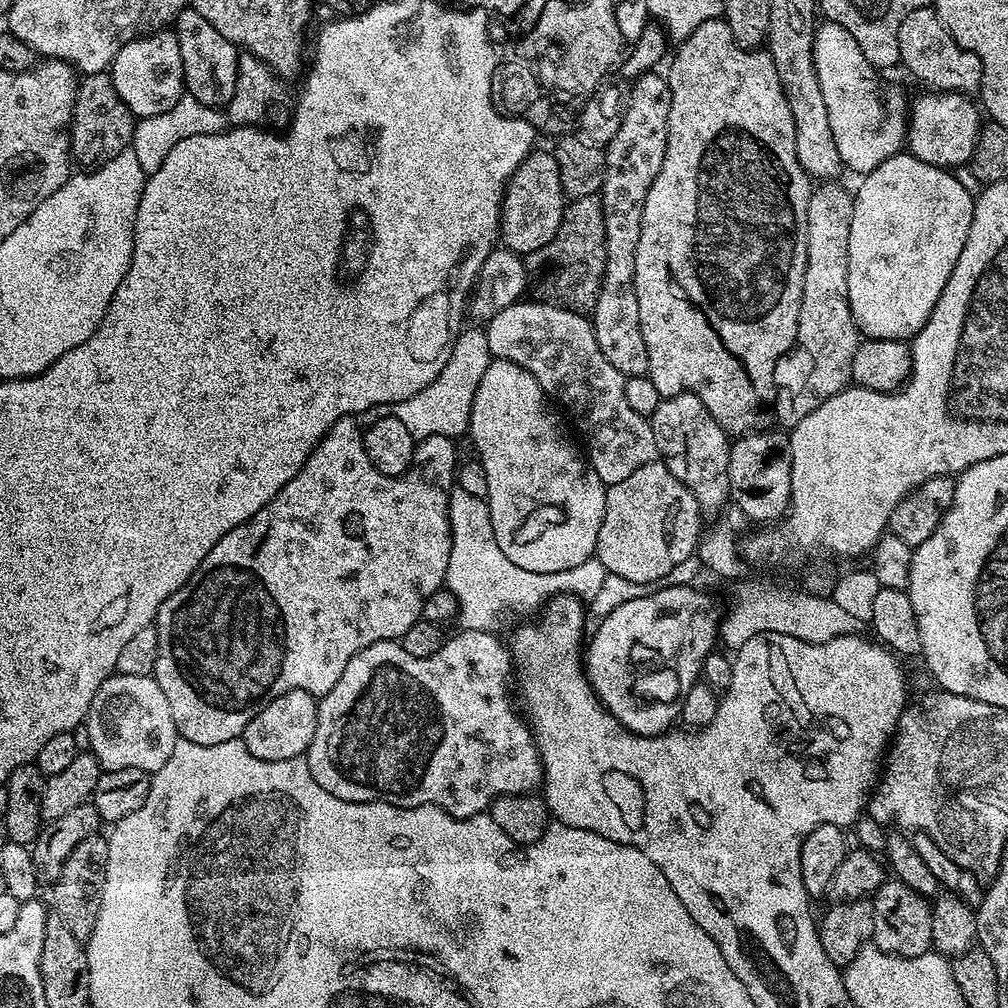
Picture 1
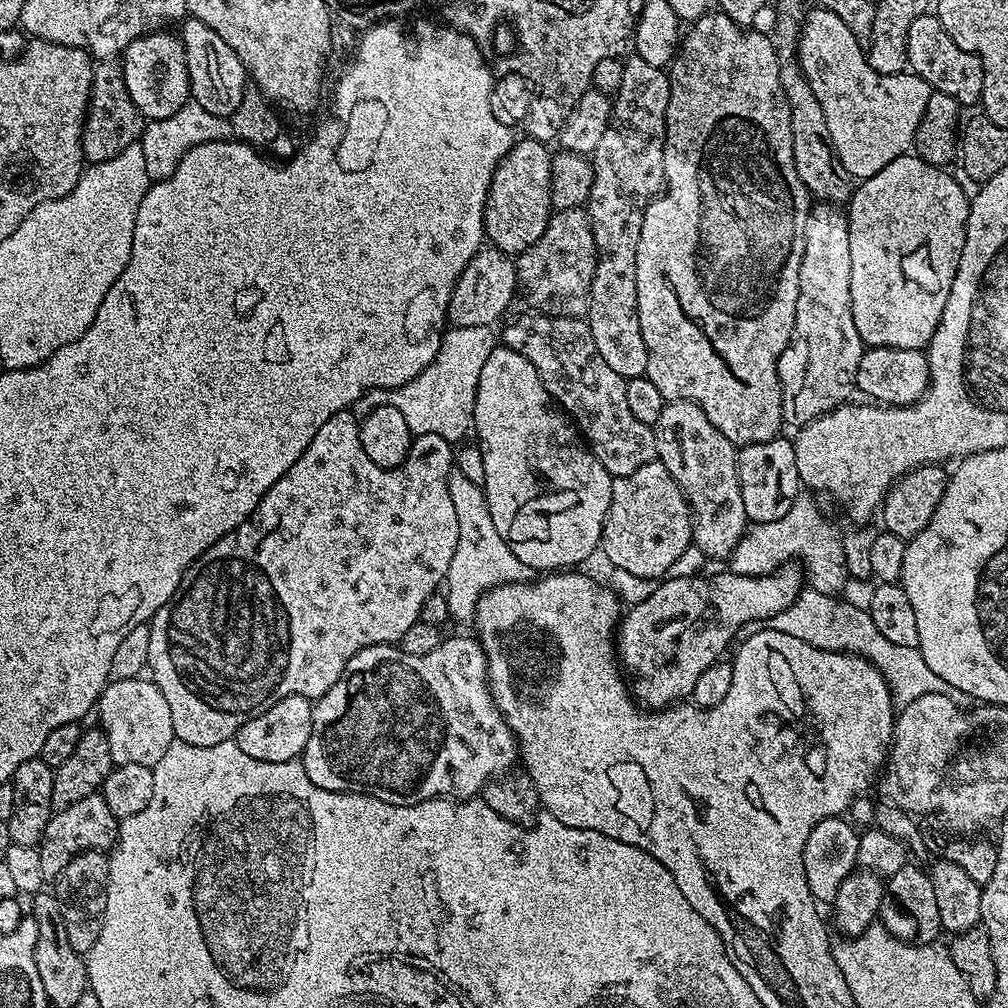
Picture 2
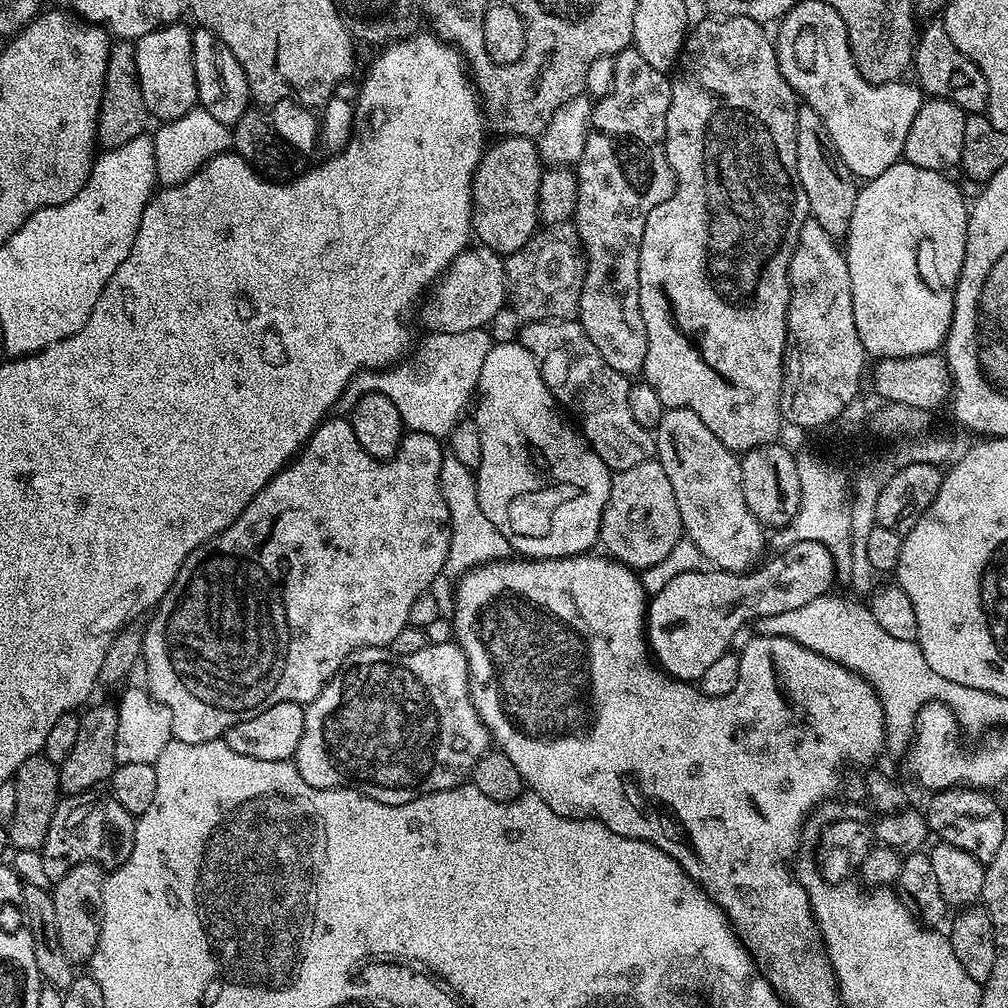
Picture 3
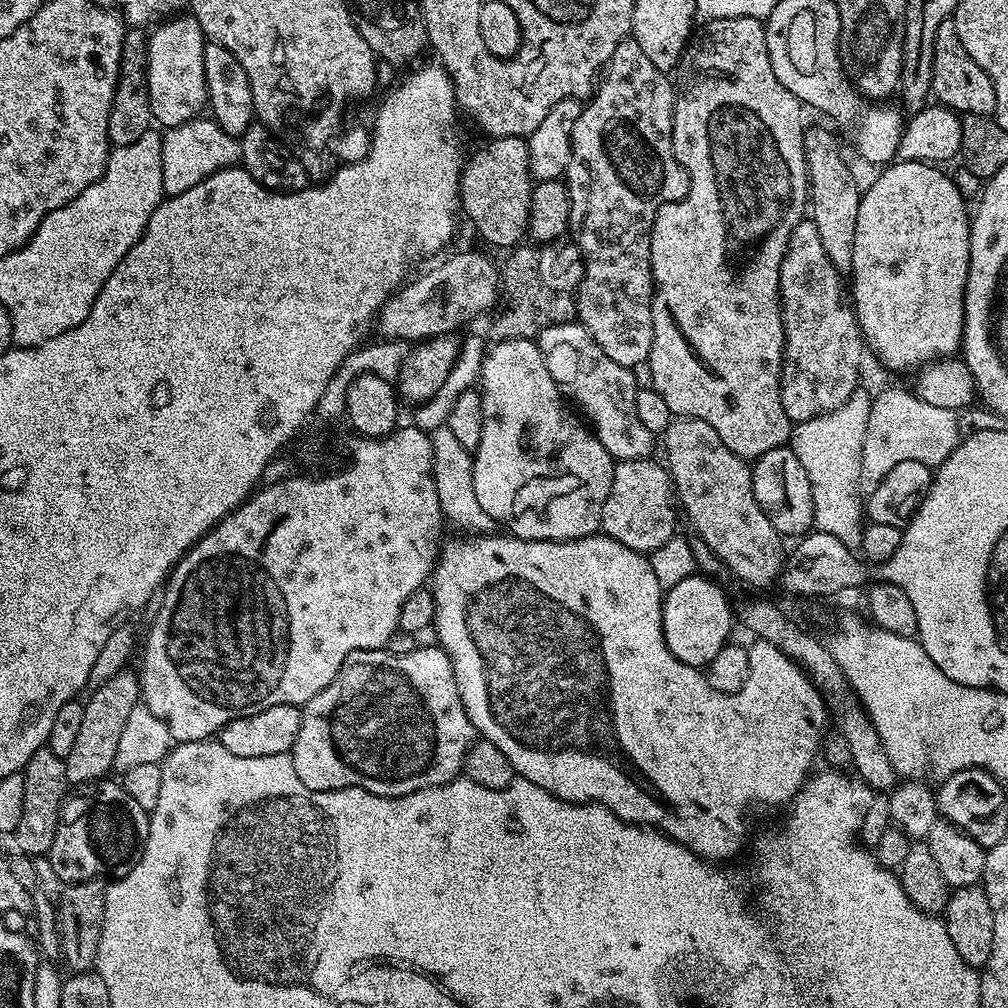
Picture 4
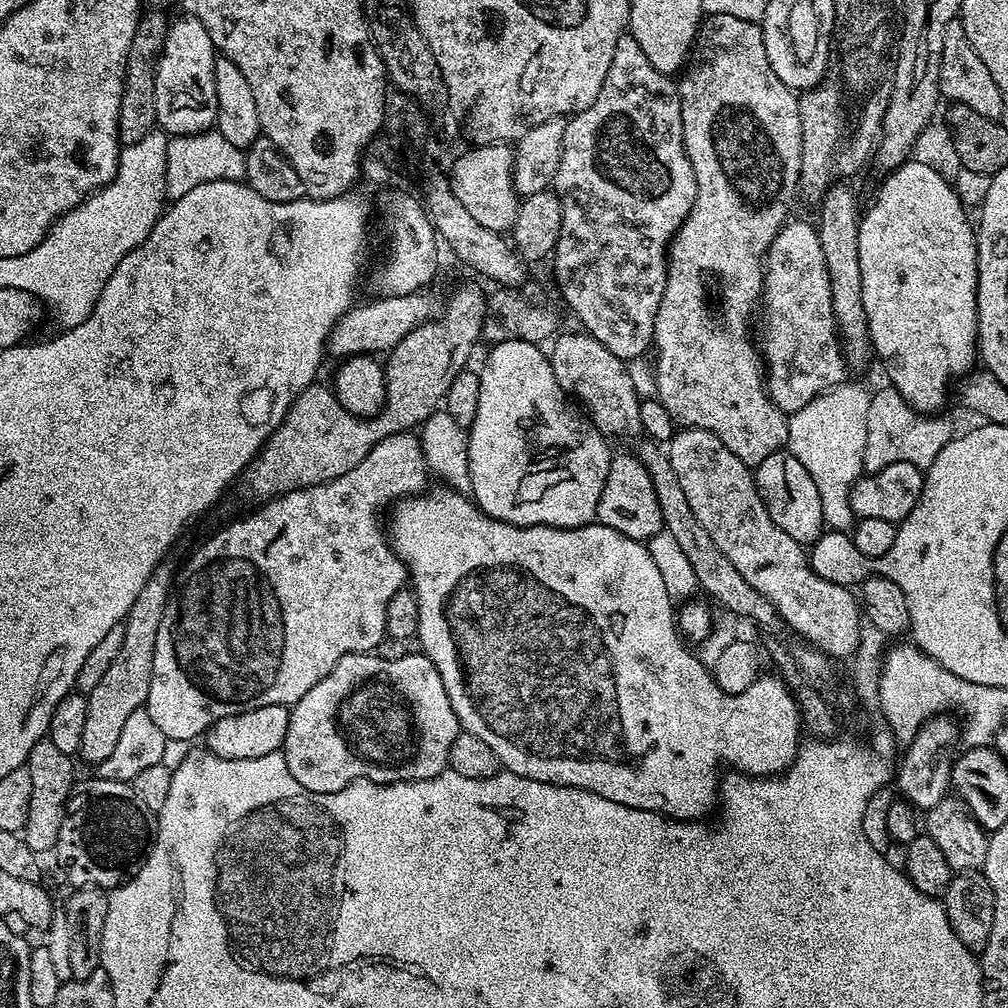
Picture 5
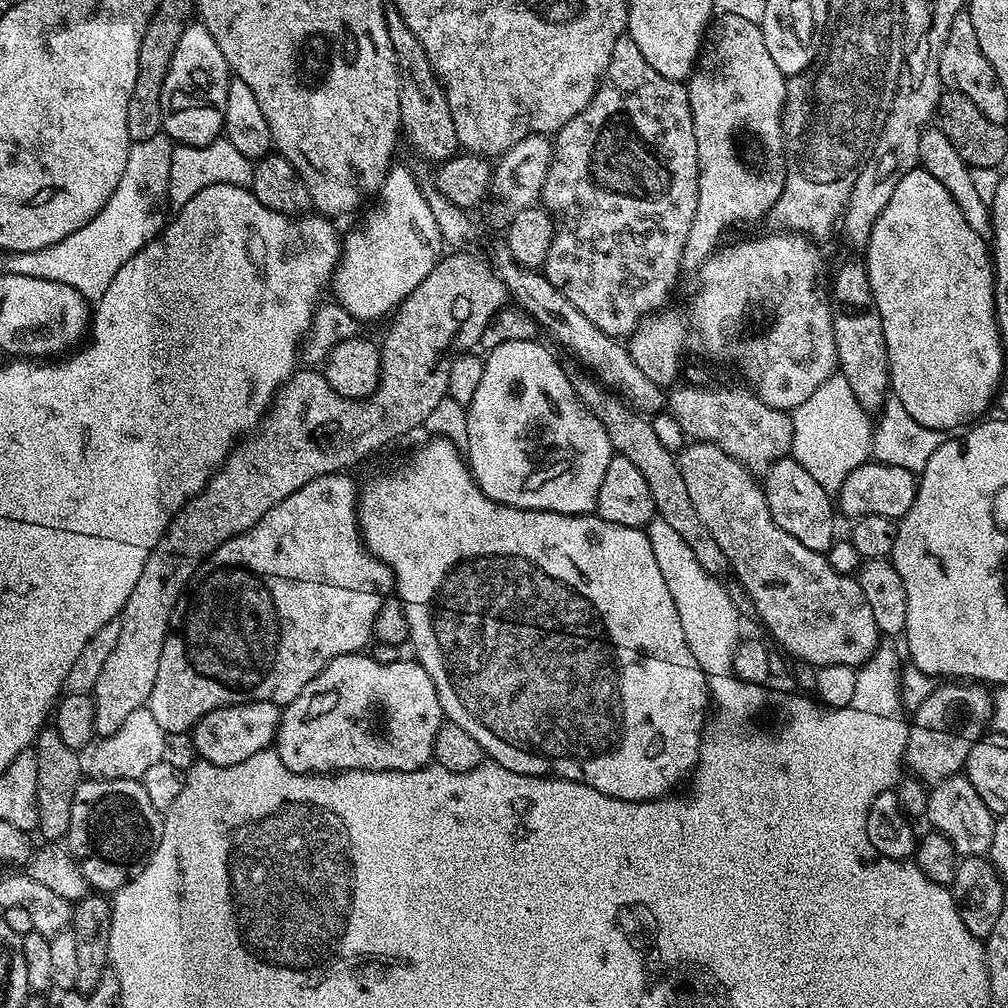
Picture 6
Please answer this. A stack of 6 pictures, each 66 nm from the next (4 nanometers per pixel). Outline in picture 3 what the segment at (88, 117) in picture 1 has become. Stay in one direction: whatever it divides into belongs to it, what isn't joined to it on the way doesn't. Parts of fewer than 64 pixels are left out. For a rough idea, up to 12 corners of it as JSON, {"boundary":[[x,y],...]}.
{"boundary":[[113,43],[96,123],[104,150],[145,135],[135,43]]}

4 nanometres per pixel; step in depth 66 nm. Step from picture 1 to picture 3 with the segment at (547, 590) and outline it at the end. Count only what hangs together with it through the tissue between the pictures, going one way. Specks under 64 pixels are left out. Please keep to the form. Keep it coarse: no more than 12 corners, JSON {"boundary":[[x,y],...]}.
{"boundary":[[445,455],[440,489],[450,546],[443,575],[459,578],[509,555],[478,506],[476,473]]}

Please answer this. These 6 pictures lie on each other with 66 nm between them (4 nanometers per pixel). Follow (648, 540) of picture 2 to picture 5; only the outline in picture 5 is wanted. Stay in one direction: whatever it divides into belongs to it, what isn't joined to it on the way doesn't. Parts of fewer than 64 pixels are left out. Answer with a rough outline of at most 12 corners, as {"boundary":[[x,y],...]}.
{"boundary":[[635,454],[613,455],[596,520],[641,542],[662,506]]}

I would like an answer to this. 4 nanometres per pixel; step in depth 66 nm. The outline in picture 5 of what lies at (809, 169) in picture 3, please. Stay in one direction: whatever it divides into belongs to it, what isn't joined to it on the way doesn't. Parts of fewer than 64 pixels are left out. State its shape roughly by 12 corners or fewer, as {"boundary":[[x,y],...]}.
{"boundary":[[837,182],[814,227],[849,365],[873,359],[858,230],[862,204]]}

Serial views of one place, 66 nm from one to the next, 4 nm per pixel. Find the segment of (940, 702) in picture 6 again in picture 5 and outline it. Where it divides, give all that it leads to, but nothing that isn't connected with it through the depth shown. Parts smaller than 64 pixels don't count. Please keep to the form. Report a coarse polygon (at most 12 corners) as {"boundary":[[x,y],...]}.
{"boundary":[[933,716],[907,741],[894,784],[917,810],[950,792],[962,728]]}

